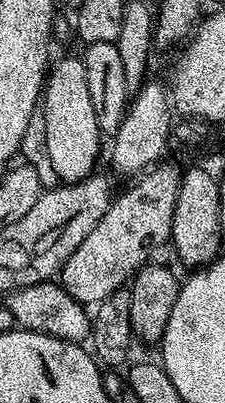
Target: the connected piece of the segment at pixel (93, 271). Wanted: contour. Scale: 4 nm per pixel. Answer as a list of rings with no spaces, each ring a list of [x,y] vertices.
[[[157,163],[136,181],[124,194],[113,200],[112,206],[98,219],[98,227],[82,239],[78,251],[66,259],[58,274],[63,285],[76,301],[85,307],[96,307],[116,289],[125,288],[144,265],[149,264],[152,252],[159,245],[167,246],[174,223],[174,203],[178,203],[181,166]]]

